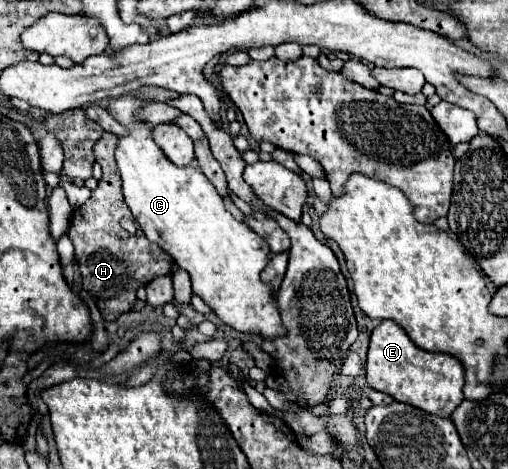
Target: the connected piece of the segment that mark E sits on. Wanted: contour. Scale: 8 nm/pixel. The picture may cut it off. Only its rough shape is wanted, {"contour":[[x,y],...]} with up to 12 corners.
{"contour":[[395,321],[373,329],[371,389],[449,417],[463,365],[419,349]]}

